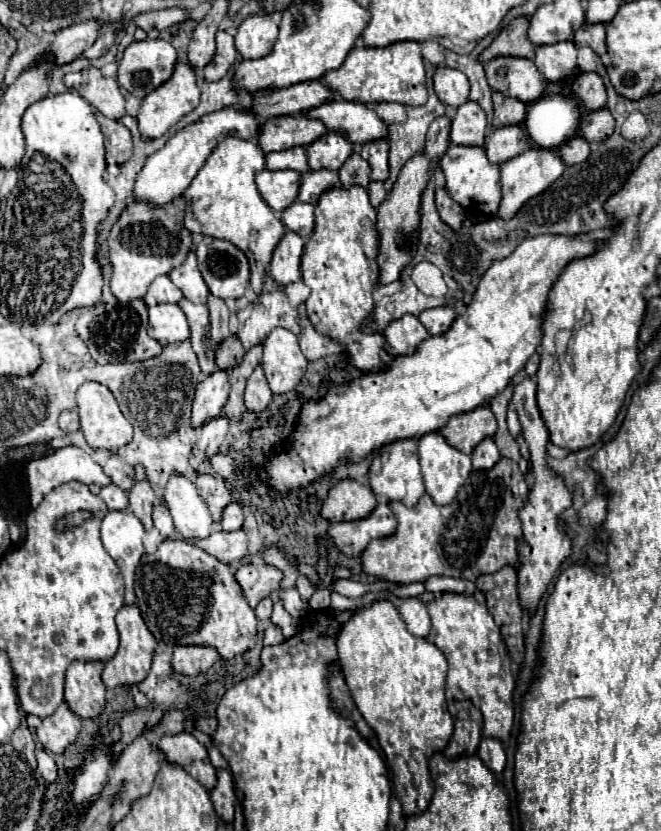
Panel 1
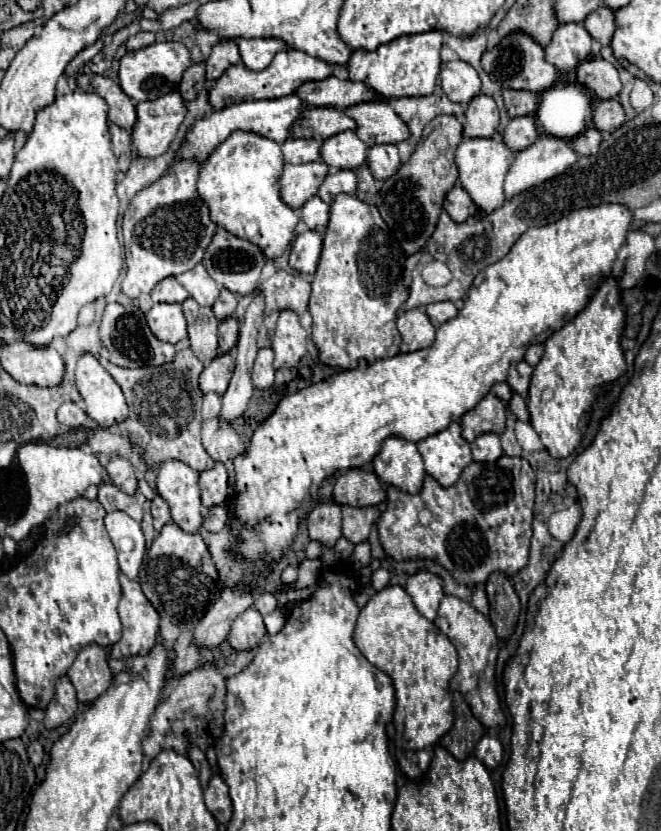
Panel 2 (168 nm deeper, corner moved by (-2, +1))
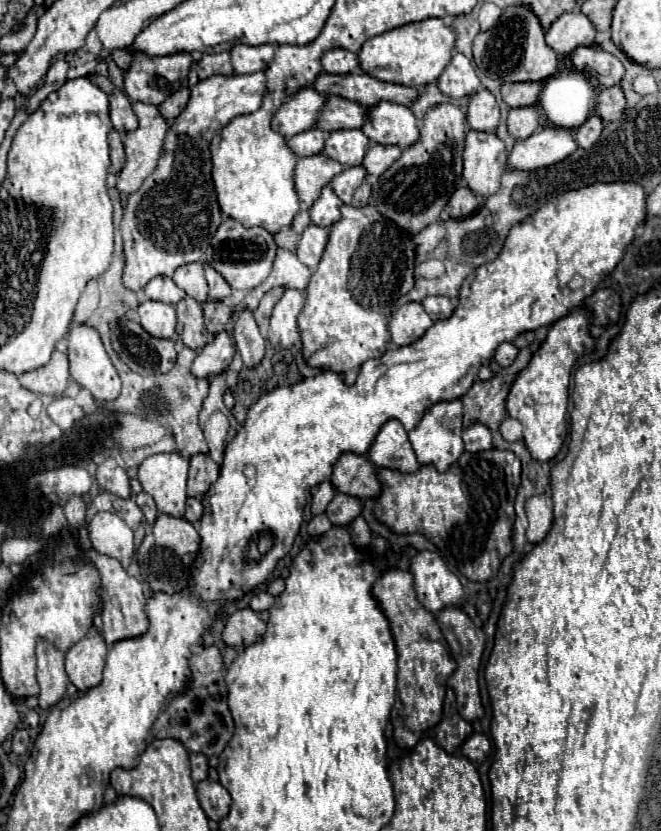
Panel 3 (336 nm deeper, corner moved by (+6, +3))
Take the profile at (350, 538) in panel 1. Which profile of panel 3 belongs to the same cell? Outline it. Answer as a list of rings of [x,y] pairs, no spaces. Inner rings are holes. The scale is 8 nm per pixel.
[[[337,493],[333,497],[333,501],[327,505],[325,515],[329,517],[329,521],[333,525],[347,527],[347,525],[351,525],[361,515],[361,509],[363,509],[363,505],[361,505],[361,501],[357,497]]]

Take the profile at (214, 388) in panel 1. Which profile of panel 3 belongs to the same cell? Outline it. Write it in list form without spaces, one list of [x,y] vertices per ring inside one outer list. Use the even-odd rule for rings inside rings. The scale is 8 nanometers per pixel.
[[[219,333],[215,335],[215,339],[205,345],[201,349],[201,353],[195,357],[191,373],[199,379],[211,379],[223,371],[227,371],[227,367],[231,365],[233,359],[233,339],[227,337],[227,333]]]

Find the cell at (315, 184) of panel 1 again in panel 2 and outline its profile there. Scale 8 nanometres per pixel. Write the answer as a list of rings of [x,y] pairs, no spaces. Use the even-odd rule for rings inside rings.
[[[341,169],[341,171],[331,171],[321,189],[319,189],[319,197],[323,197],[323,201],[331,203],[339,193],[347,193],[347,195],[355,195],[357,191],[357,175],[355,171],[349,169]]]

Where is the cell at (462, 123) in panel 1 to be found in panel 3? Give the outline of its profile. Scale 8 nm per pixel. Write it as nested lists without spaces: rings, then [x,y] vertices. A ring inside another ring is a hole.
[[[481,89],[471,97],[469,109],[467,109],[467,125],[469,129],[487,131],[487,133],[493,133],[497,129],[499,105],[487,89]]]

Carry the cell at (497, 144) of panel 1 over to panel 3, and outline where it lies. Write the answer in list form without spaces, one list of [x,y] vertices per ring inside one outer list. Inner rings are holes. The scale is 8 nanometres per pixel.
[[[535,107],[511,109],[507,117],[507,131],[513,139],[527,139],[539,127],[539,113]]]

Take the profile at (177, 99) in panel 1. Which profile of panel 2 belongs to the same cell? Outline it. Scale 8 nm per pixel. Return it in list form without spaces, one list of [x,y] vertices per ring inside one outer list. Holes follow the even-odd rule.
[[[179,93],[159,97],[159,101],[137,103],[137,123],[133,127],[133,149],[139,157],[151,159],[163,155],[177,135],[187,113]]]

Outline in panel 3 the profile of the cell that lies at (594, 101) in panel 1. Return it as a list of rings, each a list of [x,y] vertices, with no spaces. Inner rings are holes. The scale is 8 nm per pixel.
[[[595,45],[593,47],[577,47],[571,53],[571,61],[577,71],[591,75],[591,79],[597,81],[599,89],[619,85],[619,81],[625,73],[625,69],[617,57],[613,57],[607,51],[601,51]]]

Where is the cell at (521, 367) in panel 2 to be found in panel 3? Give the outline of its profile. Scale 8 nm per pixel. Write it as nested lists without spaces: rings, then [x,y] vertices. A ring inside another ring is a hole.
[[[501,343],[495,351],[495,361],[501,365],[501,367],[509,367],[513,363],[513,359],[517,357],[517,347],[513,343]]]

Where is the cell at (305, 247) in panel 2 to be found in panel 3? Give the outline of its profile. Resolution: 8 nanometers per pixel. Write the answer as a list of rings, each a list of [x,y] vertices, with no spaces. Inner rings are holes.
[[[309,225],[301,233],[301,241],[299,241],[299,247],[297,247],[297,259],[301,263],[305,263],[309,269],[313,269],[319,263],[323,249],[327,245],[327,235],[329,235],[327,229],[315,227],[315,225]]]

